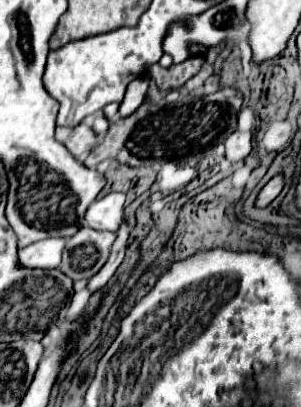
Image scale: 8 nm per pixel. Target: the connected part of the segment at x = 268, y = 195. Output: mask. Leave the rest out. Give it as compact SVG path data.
M283 173L275 175L275 177L261 189L261 193L259 193L255 205L257 205L257 207L267 207L267 205L281 193L283 185L285 185L285 175L283 175Z

